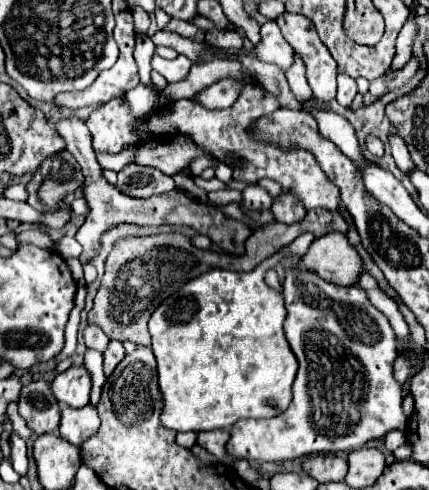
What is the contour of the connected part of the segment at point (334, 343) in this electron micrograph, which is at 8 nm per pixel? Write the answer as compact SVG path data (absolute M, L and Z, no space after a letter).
M298 263L286 269L286 279L282 283L284 303L286 303L286 323L284 333L294 351L300 369L292 385L294 399L290 407L272 419L246 419L232 425L232 439L228 451L234 457L262 459L262 461L286 461L312 453L336 453L354 451L372 439L384 437L388 431L404 431L406 415L402 411L402 387L392 375L392 365L398 355L396 333L390 321L380 313L368 299L366 291L358 285L338 287L324 281L316 273L302 269Z

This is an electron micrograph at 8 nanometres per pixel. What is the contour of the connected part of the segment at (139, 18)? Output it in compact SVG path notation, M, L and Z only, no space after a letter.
M134 7L132 9L132 15L134 15L134 27L138 33L146 33L148 31L148 25L150 25L150 17L144 9L140 7Z

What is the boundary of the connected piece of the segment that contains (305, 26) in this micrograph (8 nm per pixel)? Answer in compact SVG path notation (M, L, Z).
M286 11L276 19L276 23L280 25L282 35L294 47L294 51L302 55L314 99L330 101L336 97L336 61L320 41L312 21L304 15Z

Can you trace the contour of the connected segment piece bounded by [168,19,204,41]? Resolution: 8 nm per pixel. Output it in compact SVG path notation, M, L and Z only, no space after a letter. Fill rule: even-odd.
M172 19L172 21L168 23L168 29L174 31L174 33L178 33L178 35L182 35L182 37L192 37L192 39L196 39L196 41L204 41L204 31L198 29L198 27L194 27L192 23L186 23L186 21Z

